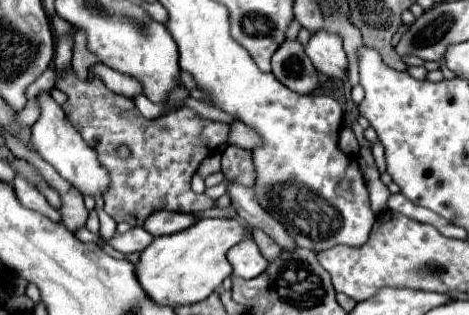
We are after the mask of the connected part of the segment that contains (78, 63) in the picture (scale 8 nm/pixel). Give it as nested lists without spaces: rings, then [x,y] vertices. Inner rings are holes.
[[[77,29],[75,31],[75,47],[73,47],[73,67],[81,73],[81,75],[87,75],[89,73],[89,67],[101,63],[95,53],[91,53],[87,49],[87,35],[85,31]]]

